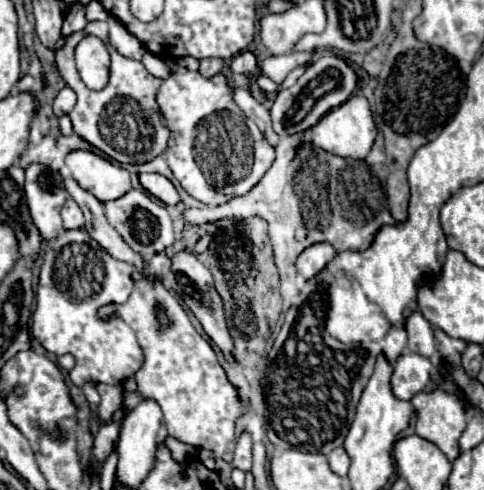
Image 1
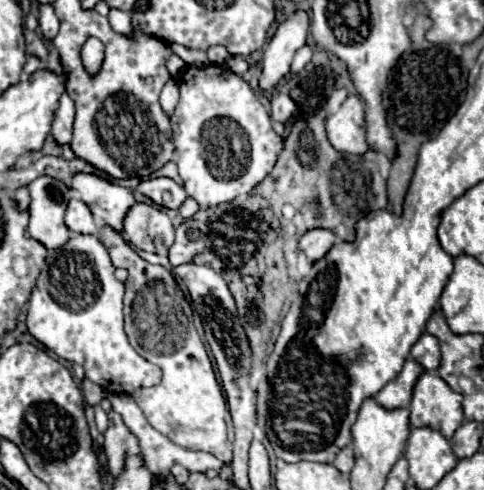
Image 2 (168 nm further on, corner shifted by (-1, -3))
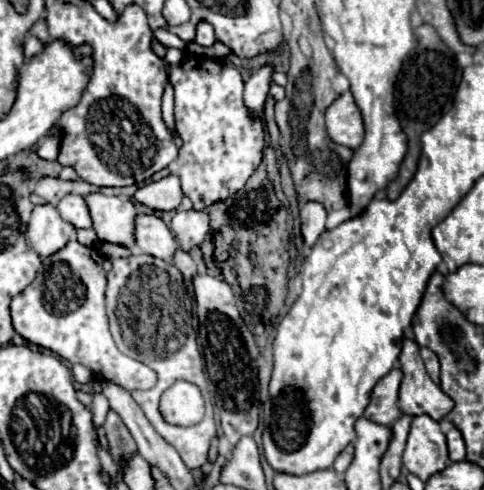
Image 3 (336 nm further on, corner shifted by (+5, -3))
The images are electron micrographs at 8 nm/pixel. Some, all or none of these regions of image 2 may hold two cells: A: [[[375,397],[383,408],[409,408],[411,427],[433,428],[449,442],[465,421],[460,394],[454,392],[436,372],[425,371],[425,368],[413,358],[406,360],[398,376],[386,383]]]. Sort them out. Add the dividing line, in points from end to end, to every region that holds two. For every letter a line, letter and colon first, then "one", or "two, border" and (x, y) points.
A: two, border (424, 370), (413, 385), (409, 407)

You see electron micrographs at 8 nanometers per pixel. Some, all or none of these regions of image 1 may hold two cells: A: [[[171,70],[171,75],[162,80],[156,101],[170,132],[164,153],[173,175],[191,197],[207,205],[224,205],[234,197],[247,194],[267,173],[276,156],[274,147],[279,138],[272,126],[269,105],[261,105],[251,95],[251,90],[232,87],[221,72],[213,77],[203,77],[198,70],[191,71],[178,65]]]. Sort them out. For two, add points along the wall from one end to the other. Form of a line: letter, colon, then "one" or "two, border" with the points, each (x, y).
A: two, border (234, 88), (233, 99), (238, 108), (258, 126), (264, 138), (274, 146)

